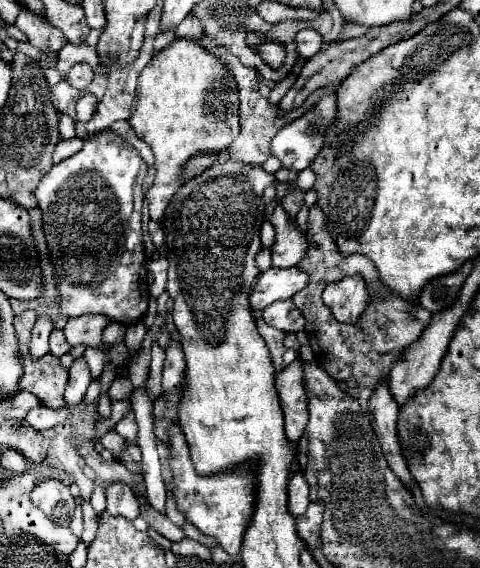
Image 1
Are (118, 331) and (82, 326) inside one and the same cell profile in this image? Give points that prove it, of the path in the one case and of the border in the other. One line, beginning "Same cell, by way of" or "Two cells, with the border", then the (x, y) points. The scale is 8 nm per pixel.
Two cells, with the border (103, 344), (101, 338), (103, 330), (107, 326), (109, 326), (111, 322)

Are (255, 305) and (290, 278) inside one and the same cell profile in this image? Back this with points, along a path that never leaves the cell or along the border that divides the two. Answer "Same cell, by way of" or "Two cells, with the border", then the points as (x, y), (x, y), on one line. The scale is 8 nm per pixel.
Same cell, by way of (272, 293)

